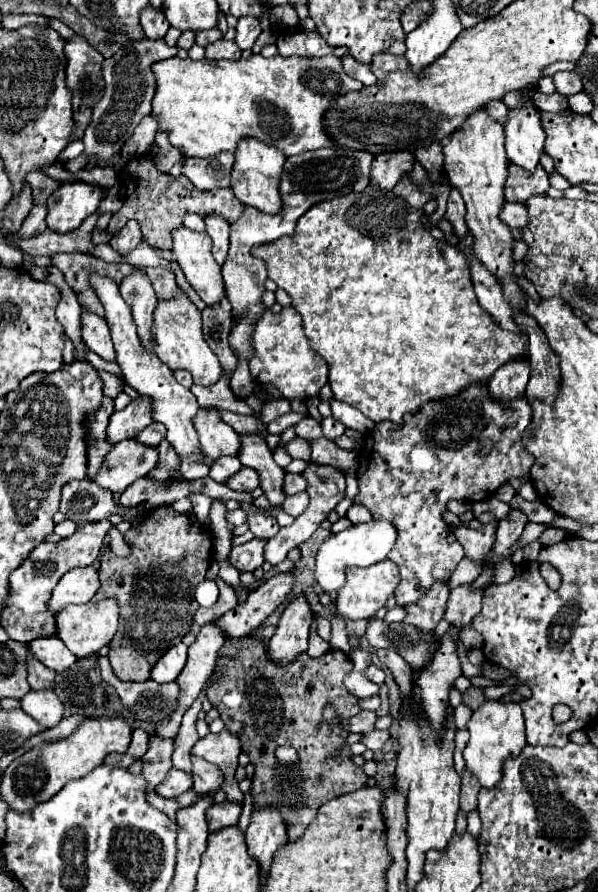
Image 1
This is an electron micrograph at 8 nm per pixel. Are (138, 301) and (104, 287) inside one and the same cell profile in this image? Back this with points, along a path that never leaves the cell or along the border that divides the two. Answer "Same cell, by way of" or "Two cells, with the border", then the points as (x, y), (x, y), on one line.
Two cells, with the border (119, 283), (120, 294), (124, 302), (131, 308), (131, 313), (137, 326), (137, 333), (142, 344), (147, 349), (153, 350)

